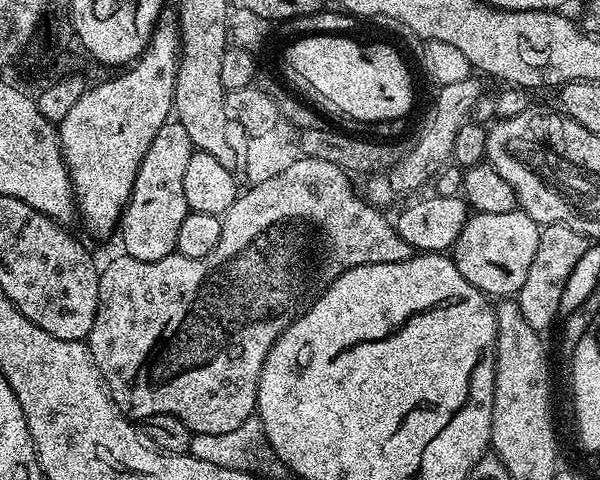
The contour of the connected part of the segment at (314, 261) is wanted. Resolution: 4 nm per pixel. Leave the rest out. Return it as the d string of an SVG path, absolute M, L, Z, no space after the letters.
M298 157L297 162L292 162L280 168L276 176L256 185L249 185L248 191L241 193L230 204L230 208L222 215L222 240L218 240L218 248L210 252L210 256L191 258L181 254L171 254L157 262L146 260L134 260L129 254L121 253L108 267L100 270L98 280L98 312L94 316L94 324L90 328L86 345L96 362L97 368L106 383L106 389L116 401L116 406L127 414L129 419L143 420L155 414L173 414L178 416L191 428L193 434L217 434L218 432L234 432L246 421L256 414L256 393L258 392L258 380L262 376L262 368L266 364L266 356L270 348L282 336L284 329L295 318L299 318L302 311L311 306L320 297L323 290L342 272L350 268L370 264L398 264L402 260L412 257L414 251L402 236L398 236L395 225L387 218L383 209L373 206L366 201L352 187L353 180L348 171L338 164L327 160Z

